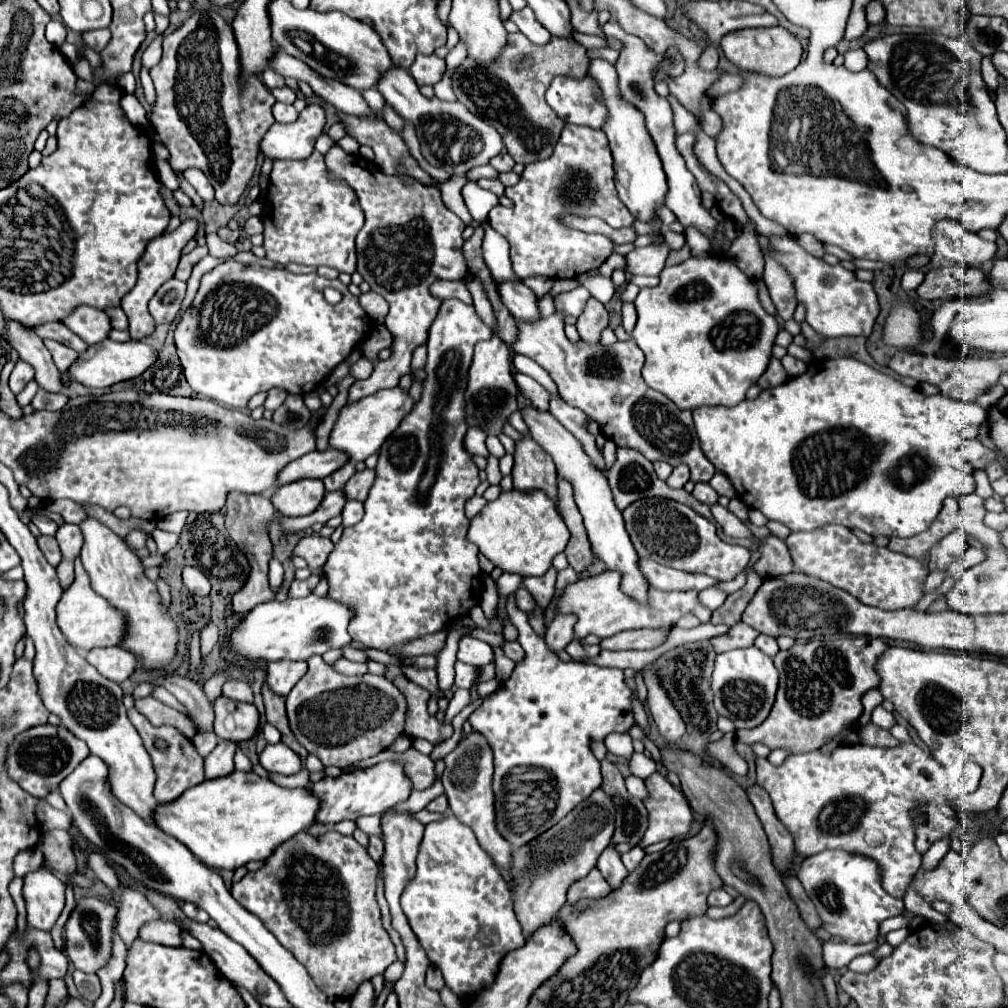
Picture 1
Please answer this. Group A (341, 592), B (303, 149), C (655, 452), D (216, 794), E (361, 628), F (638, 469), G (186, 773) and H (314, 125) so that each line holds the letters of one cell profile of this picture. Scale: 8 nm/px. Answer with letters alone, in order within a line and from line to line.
A E
B H
C
D
F
G

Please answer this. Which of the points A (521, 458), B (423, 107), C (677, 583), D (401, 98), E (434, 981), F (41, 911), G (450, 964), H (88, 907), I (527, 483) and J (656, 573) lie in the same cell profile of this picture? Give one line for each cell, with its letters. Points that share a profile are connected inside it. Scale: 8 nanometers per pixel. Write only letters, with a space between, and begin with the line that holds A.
A I
B D
C J
E
F
G
H

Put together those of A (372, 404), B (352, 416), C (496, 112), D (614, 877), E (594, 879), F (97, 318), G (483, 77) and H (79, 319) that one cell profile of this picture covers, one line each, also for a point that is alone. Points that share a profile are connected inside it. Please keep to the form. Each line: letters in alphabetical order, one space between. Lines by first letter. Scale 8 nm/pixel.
A B
C G
D
E
F H

